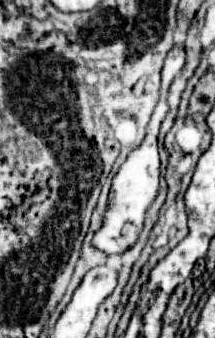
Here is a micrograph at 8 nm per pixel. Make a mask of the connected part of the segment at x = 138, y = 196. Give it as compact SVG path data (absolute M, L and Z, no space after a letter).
M174 45L172 51L166 57L164 69L162 69L162 91L160 91L160 101L152 113L152 119L148 123L148 133L144 143L134 149L126 163L120 167L118 175L114 175L112 181L112 189L110 189L110 199L108 199L108 209L106 209L106 221L102 225L102 229L94 235L94 245L98 249L102 249L106 255L122 255L124 251L128 251L130 247L134 247L142 227L144 227L144 217L148 207L152 205L152 201L156 199L158 191L160 191L160 155L158 155L158 131L162 125L162 119L168 113L168 103L166 103L166 95L168 95L168 87L172 83L172 79L182 71L186 61L186 51L184 45Z

